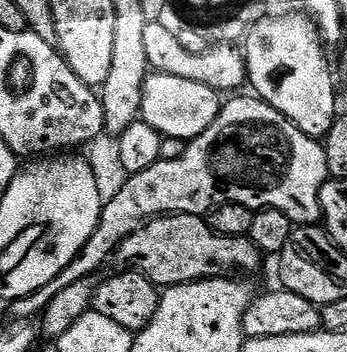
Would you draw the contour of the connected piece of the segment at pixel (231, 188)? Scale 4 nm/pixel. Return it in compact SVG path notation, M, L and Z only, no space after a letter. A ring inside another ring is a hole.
M232 97L232 99L223 104L217 119L204 133L193 139L185 146L182 157L177 159L160 159L159 162L150 165L144 172L138 172L136 175L128 175L124 180L125 183L117 189L112 195L112 200L109 198L105 202L104 209L100 213L100 220L94 229L94 233L90 237L90 241L86 241L86 245L82 245L80 252L74 257L74 261L70 261L70 265L66 265L66 269L62 269L62 273L58 273L58 277L54 277L54 281L46 281L46 285L42 285L39 294L45 300L58 297L58 293L62 293L62 289L70 289L70 285L74 285L78 281L95 276L95 271L103 265L104 262L113 258L114 252L120 246L120 242L126 237L134 234L136 228L141 226L145 221L151 221L157 217L165 215L199 215L207 216L223 203L237 203L238 205L246 205L253 213L265 209L278 209L282 213L286 213L286 217L290 217L290 221L294 225L316 225L321 222L322 212L320 210L320 191L328 182L330 176L328 174L328 162L326 161L326 153L324 152L323 142L317 141L309 137L306 133L302 133L302 129L298 129L289 121L285 115L278 113L278 109L274 109L268 103L263 103L261 99L249 97L249 99L236 99L240 97Z

